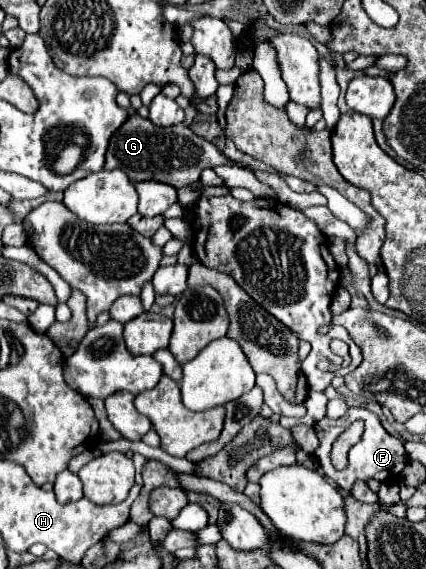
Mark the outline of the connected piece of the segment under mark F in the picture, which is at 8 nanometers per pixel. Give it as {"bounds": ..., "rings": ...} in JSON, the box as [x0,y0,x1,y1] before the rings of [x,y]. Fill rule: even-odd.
{"bounds":[314,408,408,492],"rings":[[[350,408],[350,410],[348,410],[342,418],[338,418],[338,420],[324,418],[324,420],[320,420],[320,422],[314,426],[314,430],[316,430],[318,440],[320,440],[320,446],[318,446],[318,450],[314,452],[314,456],[318,458],[318,462],[320,462],[320,466],[322,466],[322,470],[324,470],[324,474],[326,474],[330,480],[334,480],[334,482],[336,482],[342,490],[346,490],[346,492],[352,490],[352,486],[354,486],[356,480],[362,480],[362,482],[368,482],[368,480],[378,480],[378,482],[394,480],[394,478],[398,478],[398,476],[402,474],[402,470],[404,470],[406,462],[408,462],[408,454],[406,454],[406,450],[404,450],[402,440],[396,438],[396,436],[390,436],[390,434],[382,428],[380,418],[378,418],[374,412],[366,410],[366,408]],[[356,420],[366,422],[366,426],[364,426],[364,436],[362,436],[362,440],[358,442],[358,448],[350,448],[348,466],[338,472],[338,470],[332,466],[332,462],[330,462],[332,444],[334,444],[334,440],[336,440],[352,422],[356,422]]]}

